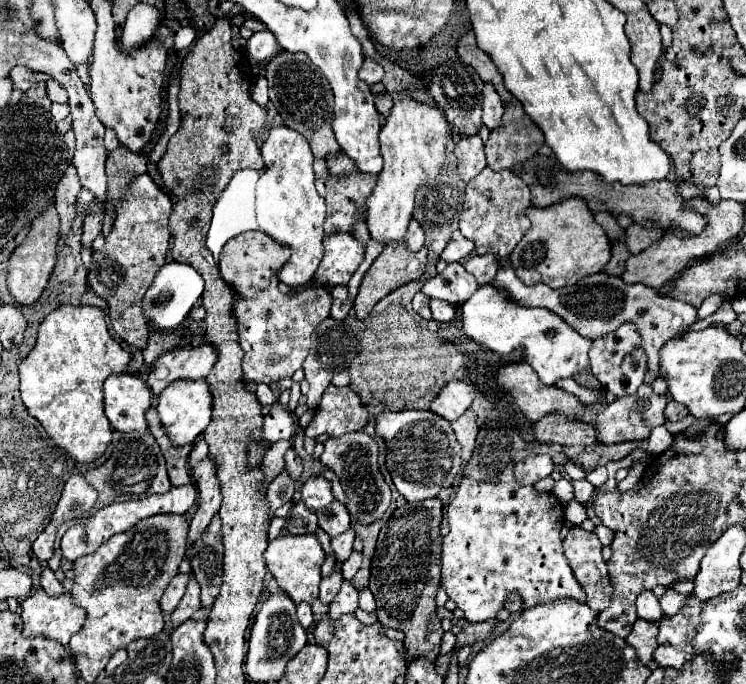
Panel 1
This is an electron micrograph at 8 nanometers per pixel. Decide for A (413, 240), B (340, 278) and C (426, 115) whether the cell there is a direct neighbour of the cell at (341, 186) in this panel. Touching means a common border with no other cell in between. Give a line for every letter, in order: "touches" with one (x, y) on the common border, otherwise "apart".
A: apart
B: touches (337, 232)
C: touches (369, 196)

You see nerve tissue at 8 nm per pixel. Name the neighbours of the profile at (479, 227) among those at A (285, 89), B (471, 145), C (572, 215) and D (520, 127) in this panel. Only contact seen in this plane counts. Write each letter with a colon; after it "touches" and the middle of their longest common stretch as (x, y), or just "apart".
A: apart
B: touches (476, 174)
C: touches (524, 234)
D: touches (498, 170)

